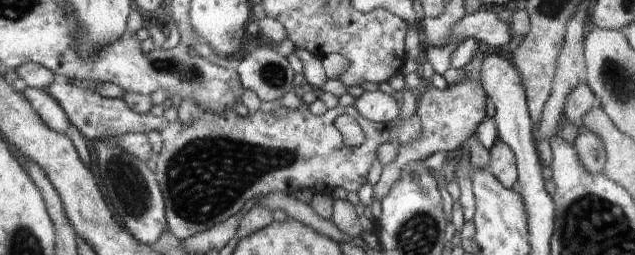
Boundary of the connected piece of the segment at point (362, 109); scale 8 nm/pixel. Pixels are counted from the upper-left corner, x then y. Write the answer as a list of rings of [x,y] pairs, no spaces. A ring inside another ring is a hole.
[[[365,90],[360,97],[355,98],[353,107],[365,119],[376,124],[395,121],[400,113],[400,107],[395,98],[380,90],[376,92]]]

